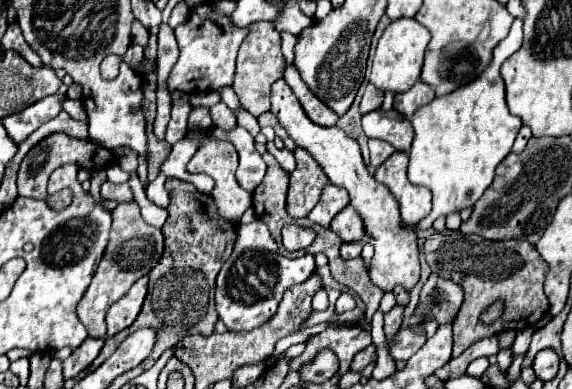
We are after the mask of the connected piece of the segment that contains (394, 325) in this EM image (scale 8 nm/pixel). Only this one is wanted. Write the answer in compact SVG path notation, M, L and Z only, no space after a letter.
M396 305L392 311L388 311L386 315L384 315L384 333L386 333L386 343L388 343L388 347L392 345L392 341L394 341L394 337L396 337L396 333L400 331L400 327L402 327L402 317L404 317L404 307L402 305Z

